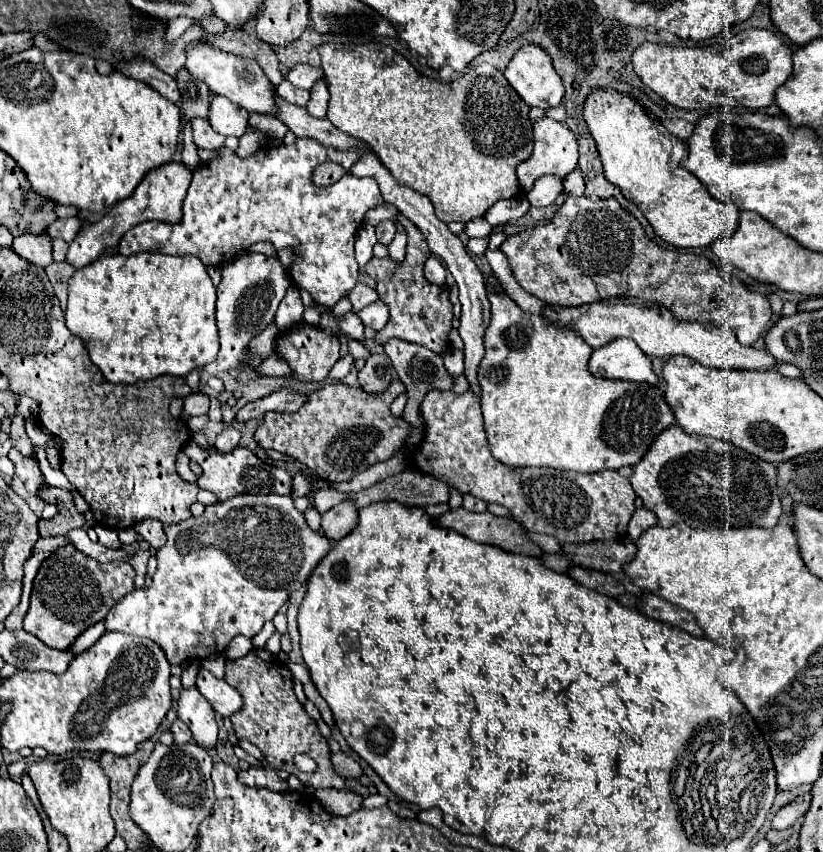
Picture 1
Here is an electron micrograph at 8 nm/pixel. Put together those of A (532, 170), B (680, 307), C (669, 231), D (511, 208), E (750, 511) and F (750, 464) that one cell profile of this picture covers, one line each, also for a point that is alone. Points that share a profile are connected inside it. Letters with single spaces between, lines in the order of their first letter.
A
B
C
D
E F

